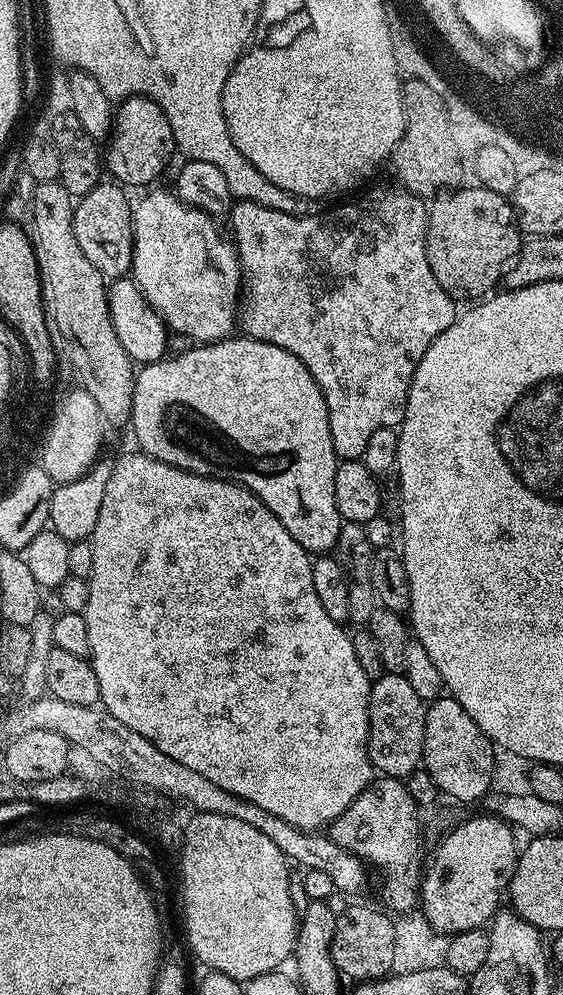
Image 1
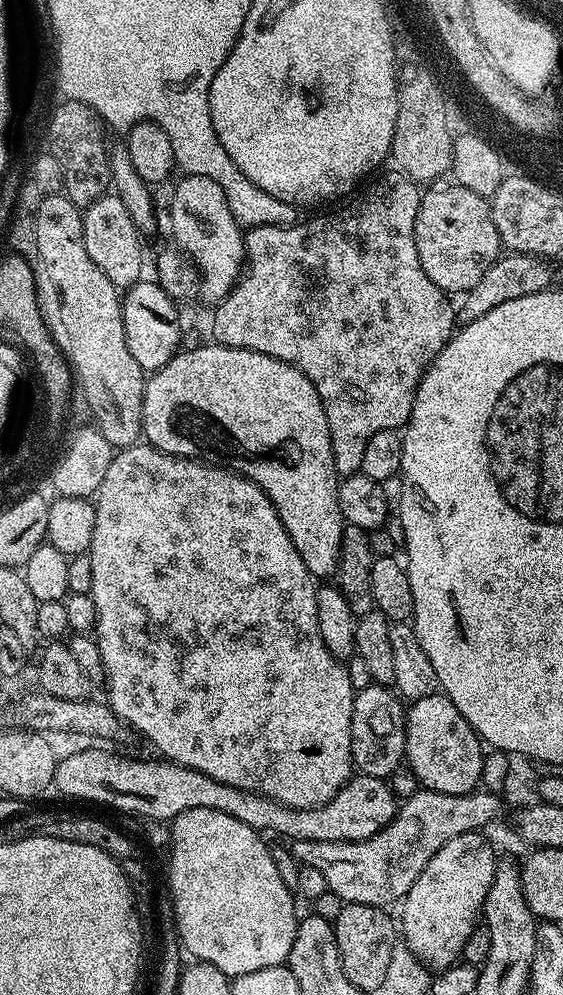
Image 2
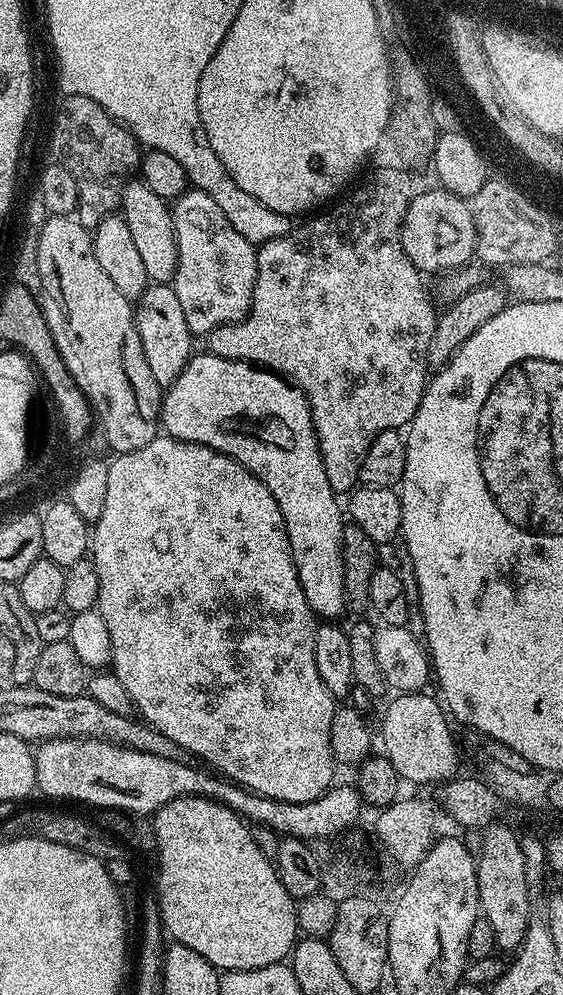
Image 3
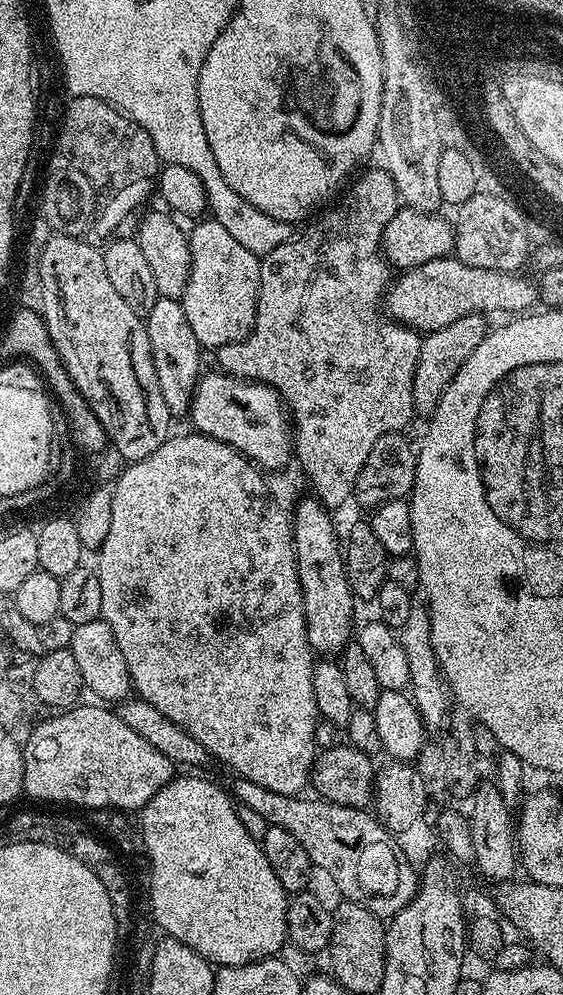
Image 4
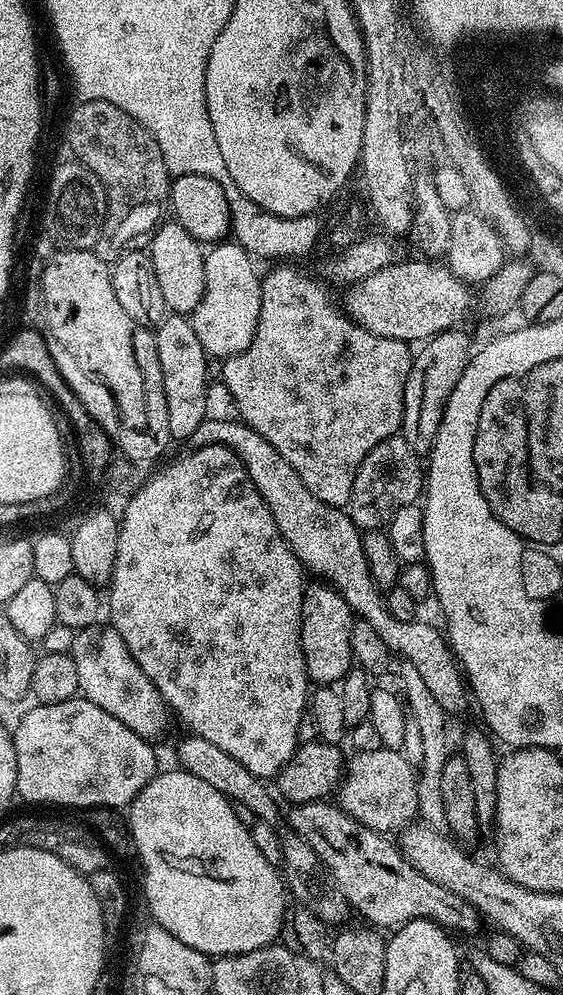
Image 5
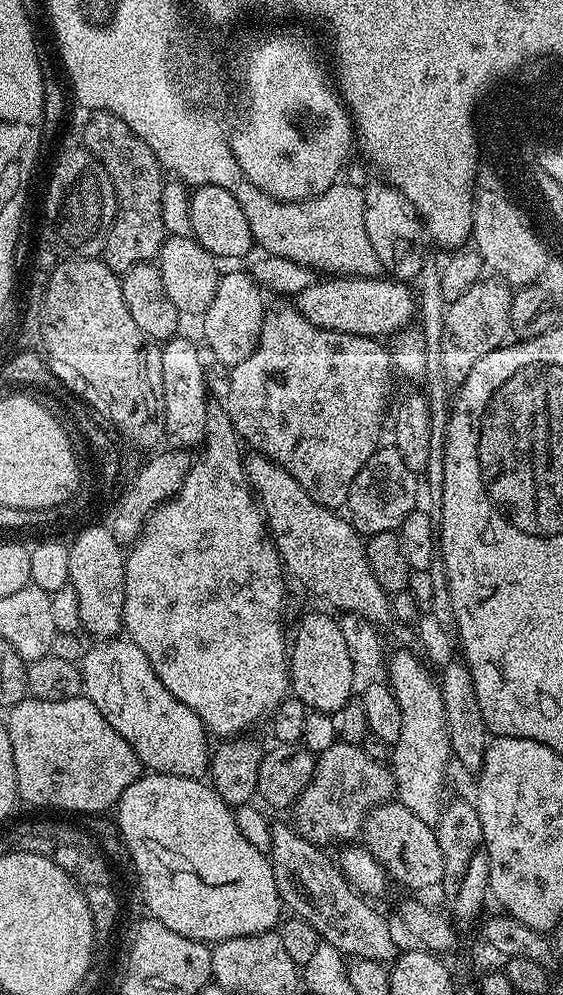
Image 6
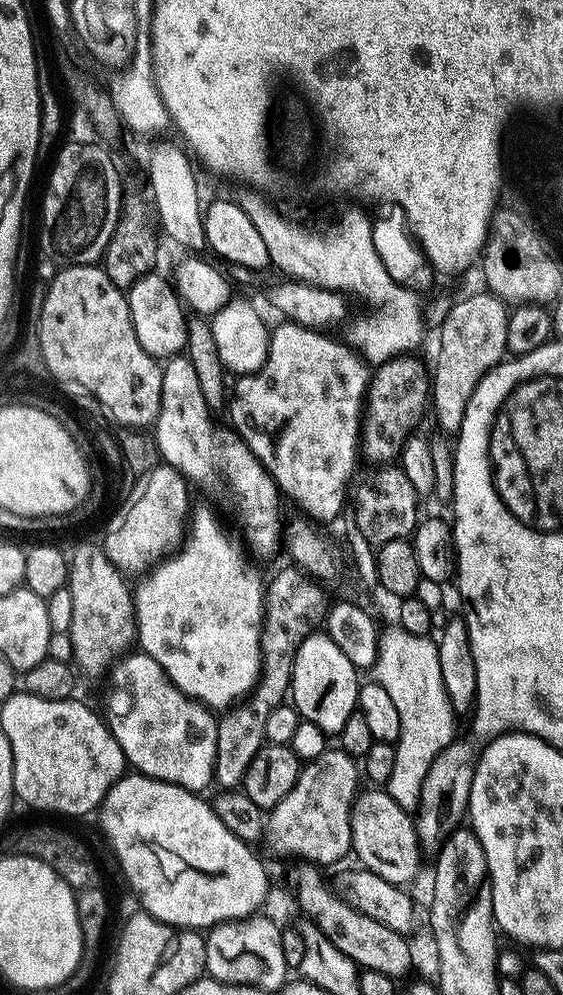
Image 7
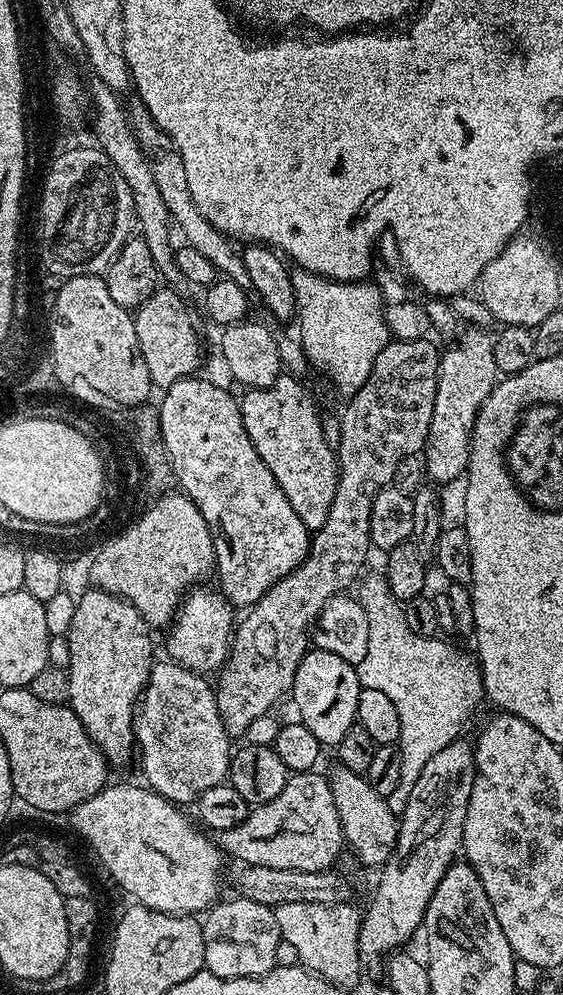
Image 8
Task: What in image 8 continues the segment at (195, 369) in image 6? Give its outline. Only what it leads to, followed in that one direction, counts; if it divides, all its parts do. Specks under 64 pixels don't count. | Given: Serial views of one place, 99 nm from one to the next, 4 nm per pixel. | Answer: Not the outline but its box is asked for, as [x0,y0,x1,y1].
[158,375,310,610]

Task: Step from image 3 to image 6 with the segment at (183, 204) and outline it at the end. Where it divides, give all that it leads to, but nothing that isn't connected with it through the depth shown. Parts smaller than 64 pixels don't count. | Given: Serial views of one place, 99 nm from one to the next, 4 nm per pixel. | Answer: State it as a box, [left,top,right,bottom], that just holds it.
[202,271,266,366]

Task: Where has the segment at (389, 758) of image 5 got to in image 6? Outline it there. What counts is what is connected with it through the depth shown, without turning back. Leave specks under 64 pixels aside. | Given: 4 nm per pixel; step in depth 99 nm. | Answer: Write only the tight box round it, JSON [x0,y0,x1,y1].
[292,741,396,846]

